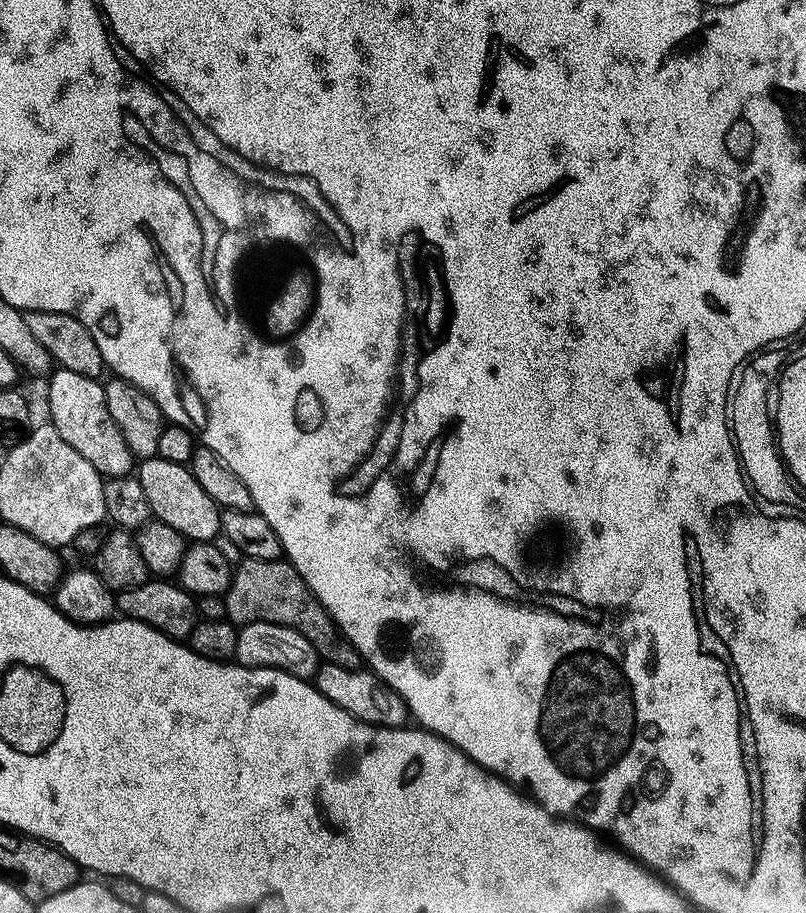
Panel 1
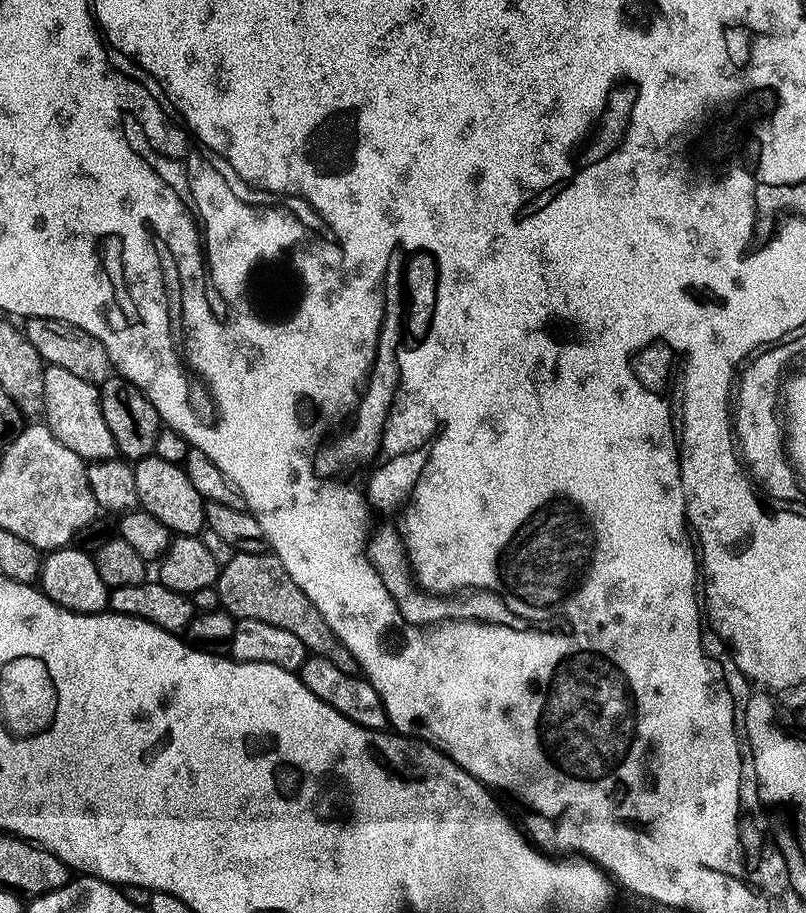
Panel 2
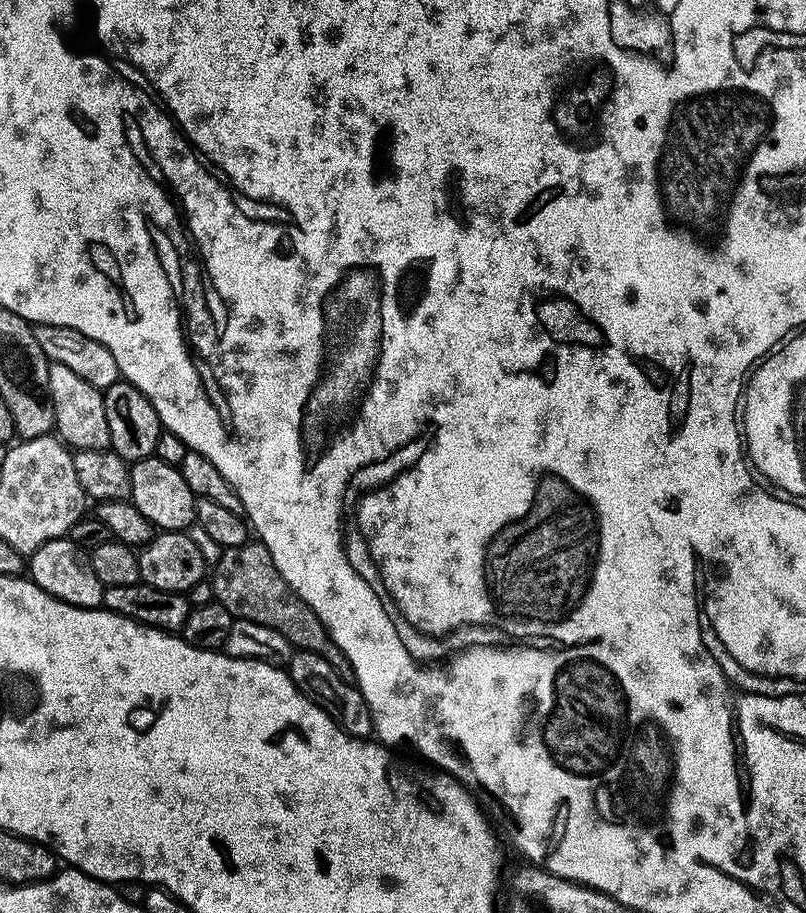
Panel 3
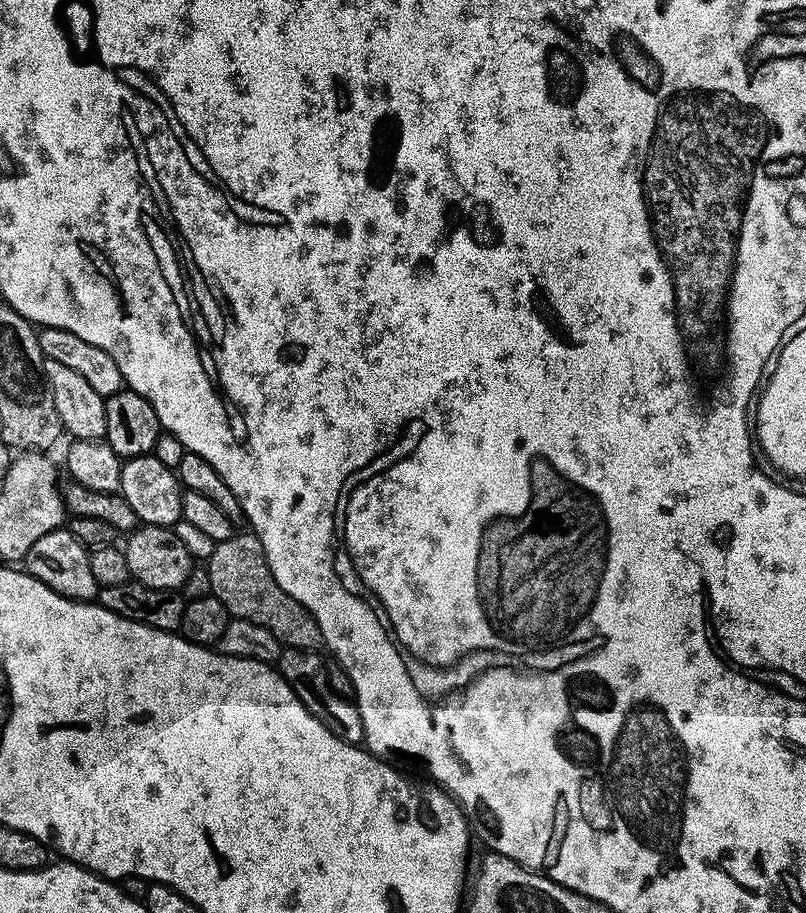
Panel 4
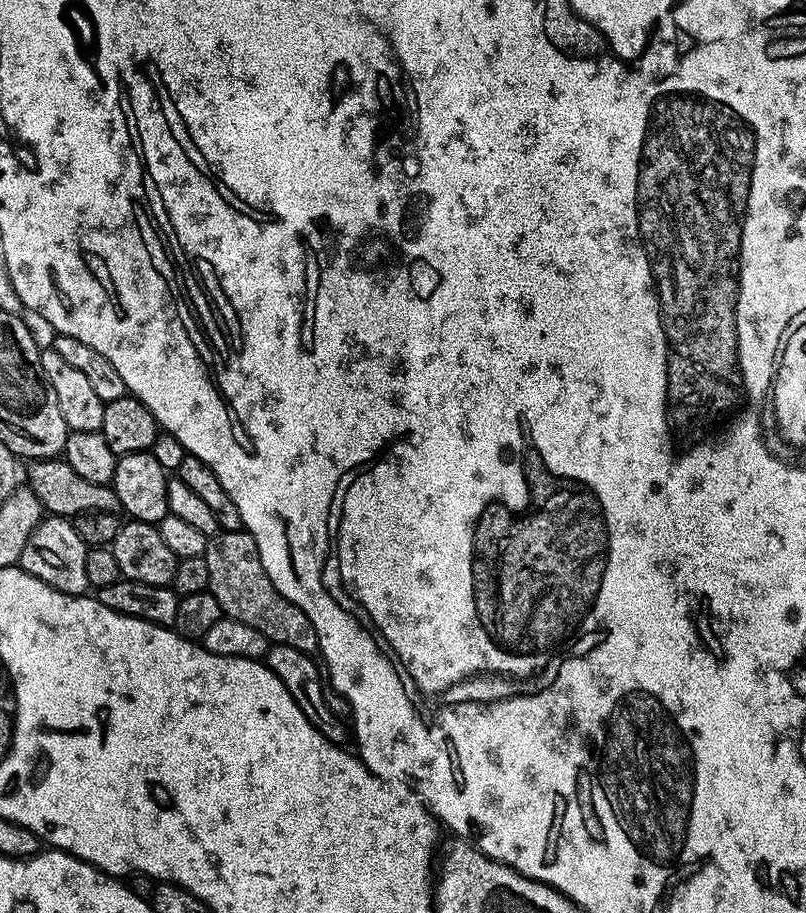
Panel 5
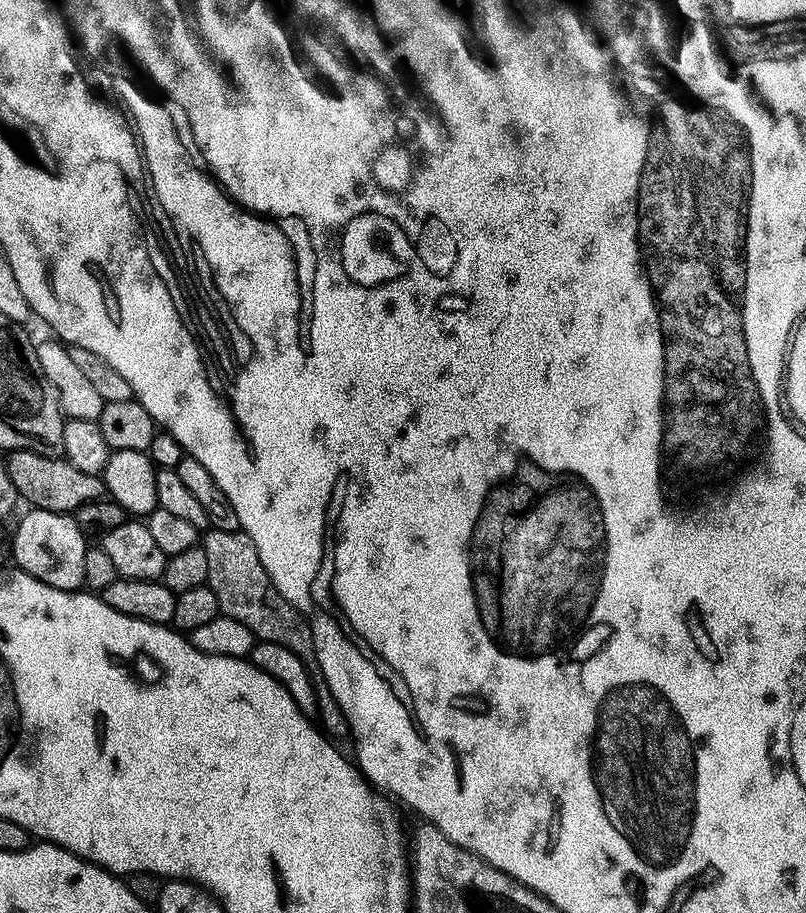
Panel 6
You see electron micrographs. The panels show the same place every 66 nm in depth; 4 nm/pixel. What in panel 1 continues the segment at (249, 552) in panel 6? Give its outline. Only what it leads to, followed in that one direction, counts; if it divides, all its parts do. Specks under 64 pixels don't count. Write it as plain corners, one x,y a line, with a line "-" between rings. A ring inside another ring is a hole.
244,558
239,562
241,564
235,565
232,581
223,595
227,619
237,626
250,622
274,622
278,626
290,626
290,630
298,630
302,638
310,638
310,646
314,646
321,661
347,668
361,667
360,652
341,634
330,614
318,602
316,595
308,589
294,565
284,558

